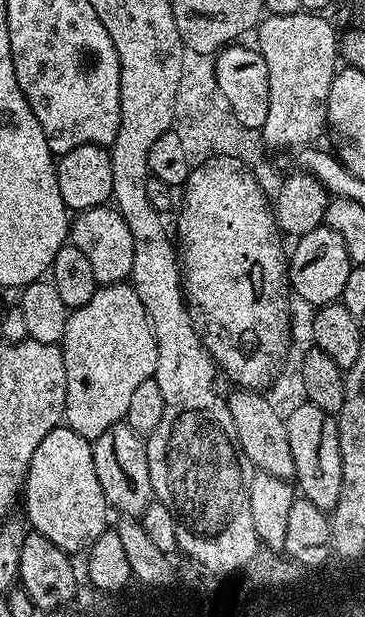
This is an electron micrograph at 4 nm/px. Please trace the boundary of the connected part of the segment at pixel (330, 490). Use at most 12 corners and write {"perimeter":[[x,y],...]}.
{"perimeter":[[309,401],[285,416],[301,498],[340,497],[337,418]]}

